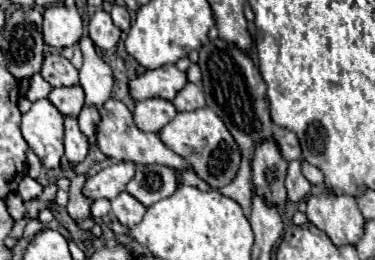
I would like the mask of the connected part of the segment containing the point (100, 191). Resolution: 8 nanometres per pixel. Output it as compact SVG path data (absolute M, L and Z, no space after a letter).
M118 162L114 166L108 166L86 182L84 194L90 196L92 200L98 198L112 200L126 190L126 184L132 180L132 174L136 174L134 162Z

